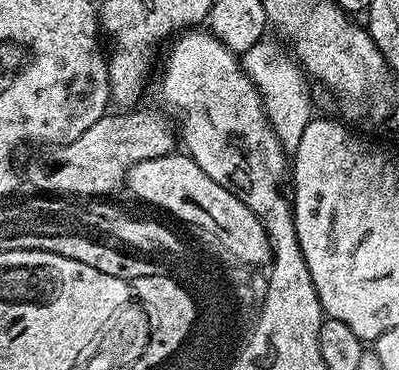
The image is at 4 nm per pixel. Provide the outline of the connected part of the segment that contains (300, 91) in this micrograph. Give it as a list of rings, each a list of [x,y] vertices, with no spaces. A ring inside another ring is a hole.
[[[270,37],[259,40],[253,47],[240,54],[240,65],[250,75],[251,81],[257,85],[259,94],[263,97],[263,109],[283,150],[288,156],[293,157],[298,144],[301,143],[302,132],[313,120],[309,91],[311,85],[302,66],[293,60],[285,49],[284,51],[281,49],[282,44],[278,40],[275,41]]]

